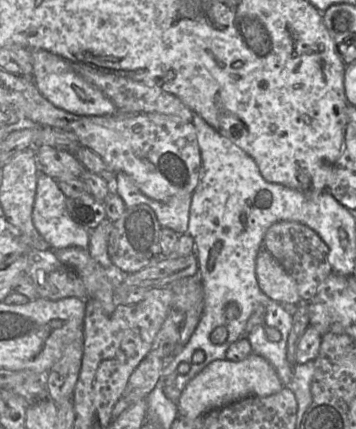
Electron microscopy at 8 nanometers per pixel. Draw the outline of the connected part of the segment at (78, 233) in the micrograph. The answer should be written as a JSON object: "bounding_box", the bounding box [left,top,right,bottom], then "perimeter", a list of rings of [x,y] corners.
{"bounding_box":[32,173,91,250],"perimeter":[[[40,173],[32,211],[33,224],[53,250],[68,247],[87,249],[91,232],[72,219],[66,198],[54,178]]]}

